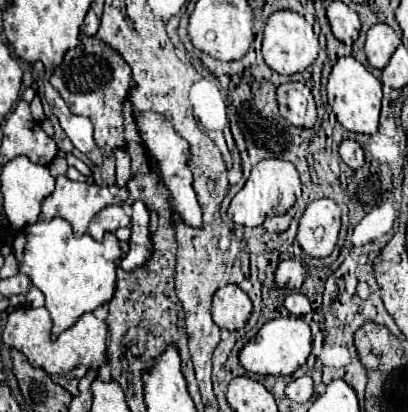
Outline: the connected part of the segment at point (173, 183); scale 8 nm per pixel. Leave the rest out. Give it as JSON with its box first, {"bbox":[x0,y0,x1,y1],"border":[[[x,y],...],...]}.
{"bbox":[136,112,202,226],"border":[[[156,112],[136,116],[136,126],[138,126],[144,146],[148,148],[148,152],[160,166],[162,184],[166,186],[166,190],[172,198],[170,208],[174,212],[178,212],[184,218],[184,222],[188,222],[190,226],[202,226],[202,210],[200,210],[200,204],[196,202],[196,194],[192,190],[192,172],[188,170],[188,164],[186,164],[188,162],[188,142],[184,142],[184,138],[180,138],[172,130],[172,126],[168,126],[168,120]]]}

